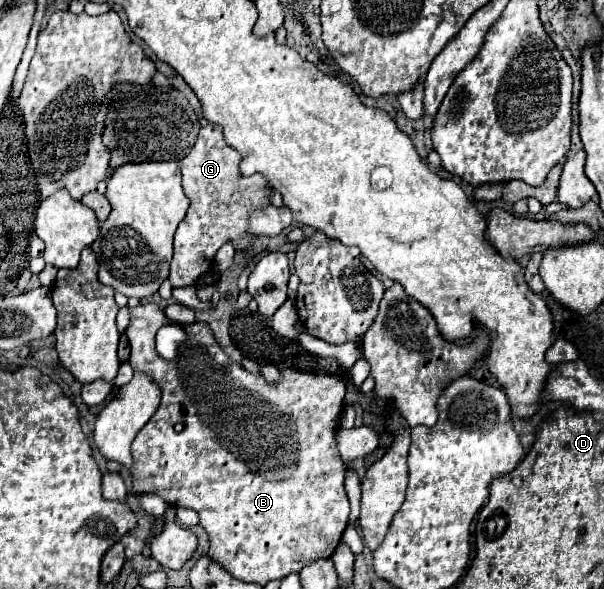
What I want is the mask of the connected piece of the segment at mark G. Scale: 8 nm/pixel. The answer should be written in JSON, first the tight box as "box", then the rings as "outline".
{"box":[170,125,270,287],"outline":[[[206,125],[200,129],[196,145],[192,151],[180,161],[182,167],[182,187],[186,197],[190,199],[188,213],[184,221],[178,225],[174,237],[174,257],[170,263],[170,283],[174,287],[192,285],[198,277],[212,265],[216,251],[228,239],[234,241],[238,251],[252,249],[250,233],[246,231],[248,211],[260,209],[268,205],[266,189],[270,187],[268,181],[260,177],[242,177],[238,171],[240,155],[232,149],[218,125]]]}

